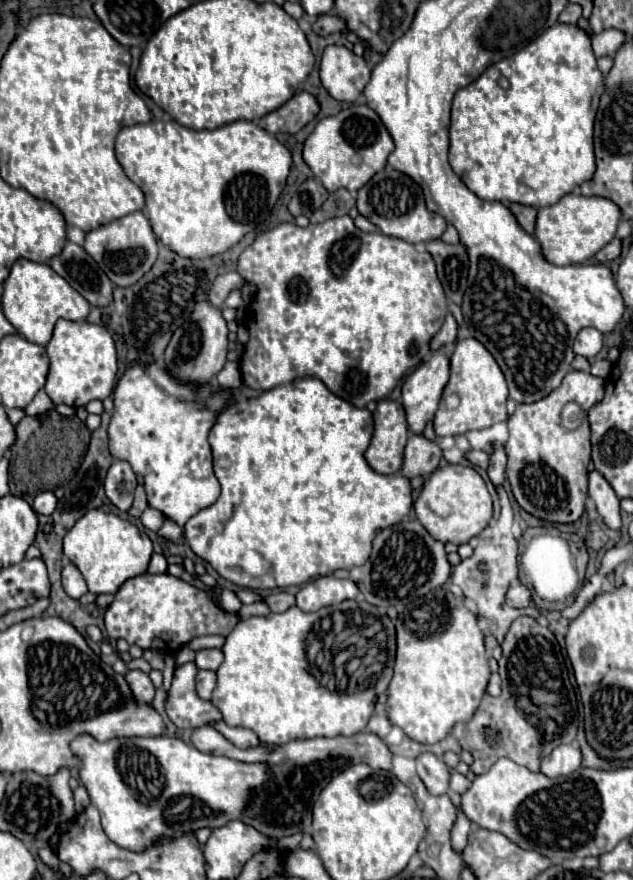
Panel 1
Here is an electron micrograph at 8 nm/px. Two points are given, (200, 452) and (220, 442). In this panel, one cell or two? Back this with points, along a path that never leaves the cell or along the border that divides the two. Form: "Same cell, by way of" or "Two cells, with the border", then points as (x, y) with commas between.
Two cells, with the border (183, 528), (190, 517), (199, 513), (202, 509), (210, 507), (220, 496), (221, 485), (213, 469), (209, 432), (214, 426), (217, 414), (228, 405)

